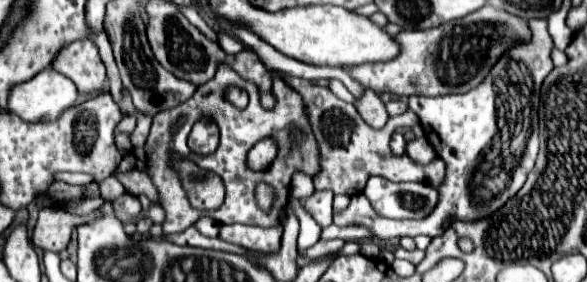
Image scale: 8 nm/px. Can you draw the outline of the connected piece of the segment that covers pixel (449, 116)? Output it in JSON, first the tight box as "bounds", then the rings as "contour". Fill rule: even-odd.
{"bounds":[334,19,552,241],"contour":[[[530,19],[528,27],[532,31],[530,43],[522,43],[522,47],[514,47],[514,51],[508,51],[494,63],[486,79],[462,95],[440,95],[440,97],[424,97],[414,95],[410,97],[410,109],[420,117],[422,129],[430,145],[434,147],[436,155],[446,163],[444,181],[438,188],[439,201],[435,209],[420,221],[394,221],[376,215],[370,201],[360,193],[350,199],[350,205],[344,211],[334,213],[334,225],[346,227],[346,225],[362,225],[370,229],[370,233],[382,241],[398,239],[398,237],[416,237],[416,235],[428,235],[436,237],[442,235],[442,229],[450,225],[456,219],[464,221],[476,221],[482,217],[492,215],[498,211],[526,181],[526,175],[534,169],[534,161],[538,155],[538,105],[540,105],[540,85],[544,77],[552,71],[552,39],[548,33],[546,19]]]}

